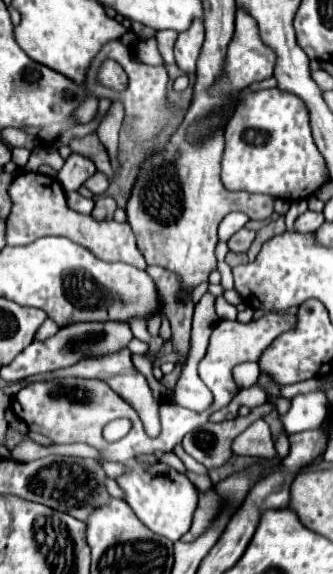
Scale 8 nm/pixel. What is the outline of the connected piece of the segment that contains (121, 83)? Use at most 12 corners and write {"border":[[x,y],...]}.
{"border":[[106,60],[97,79],[105,87],[121,92],[128,78],[115,61]]}

